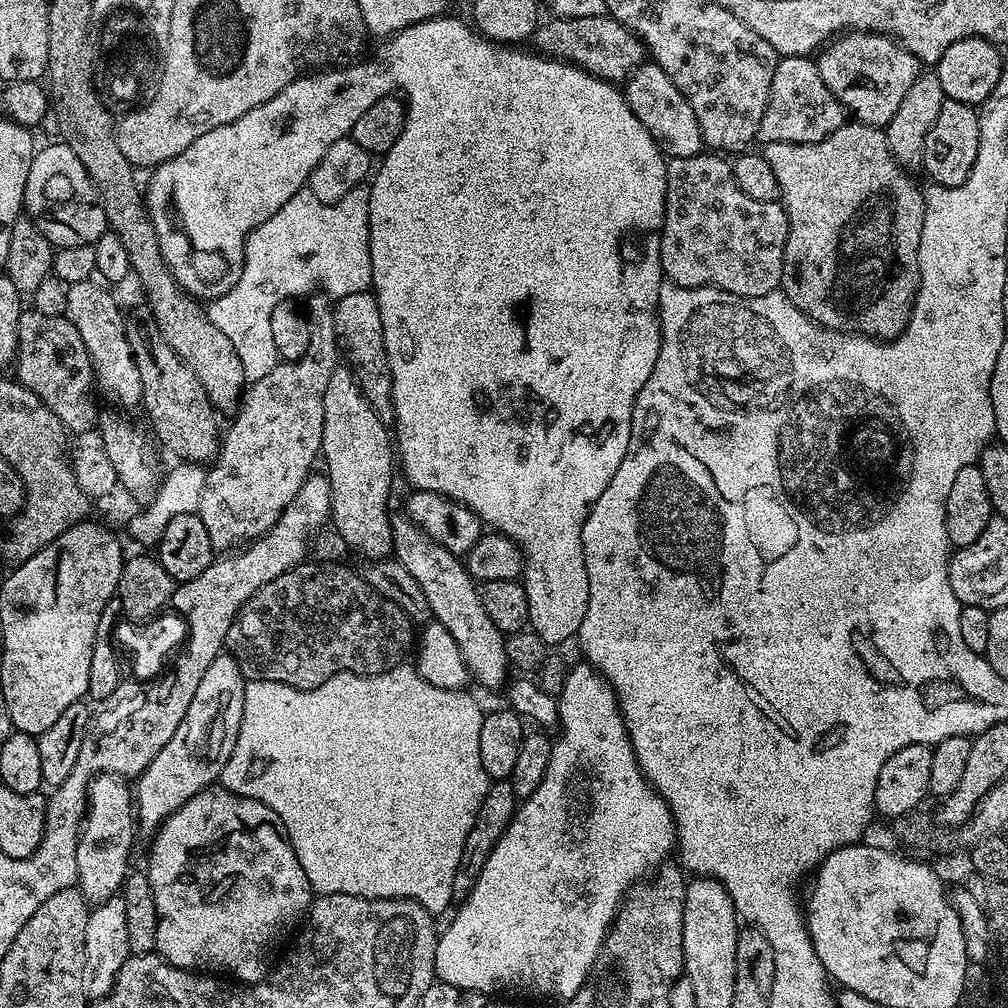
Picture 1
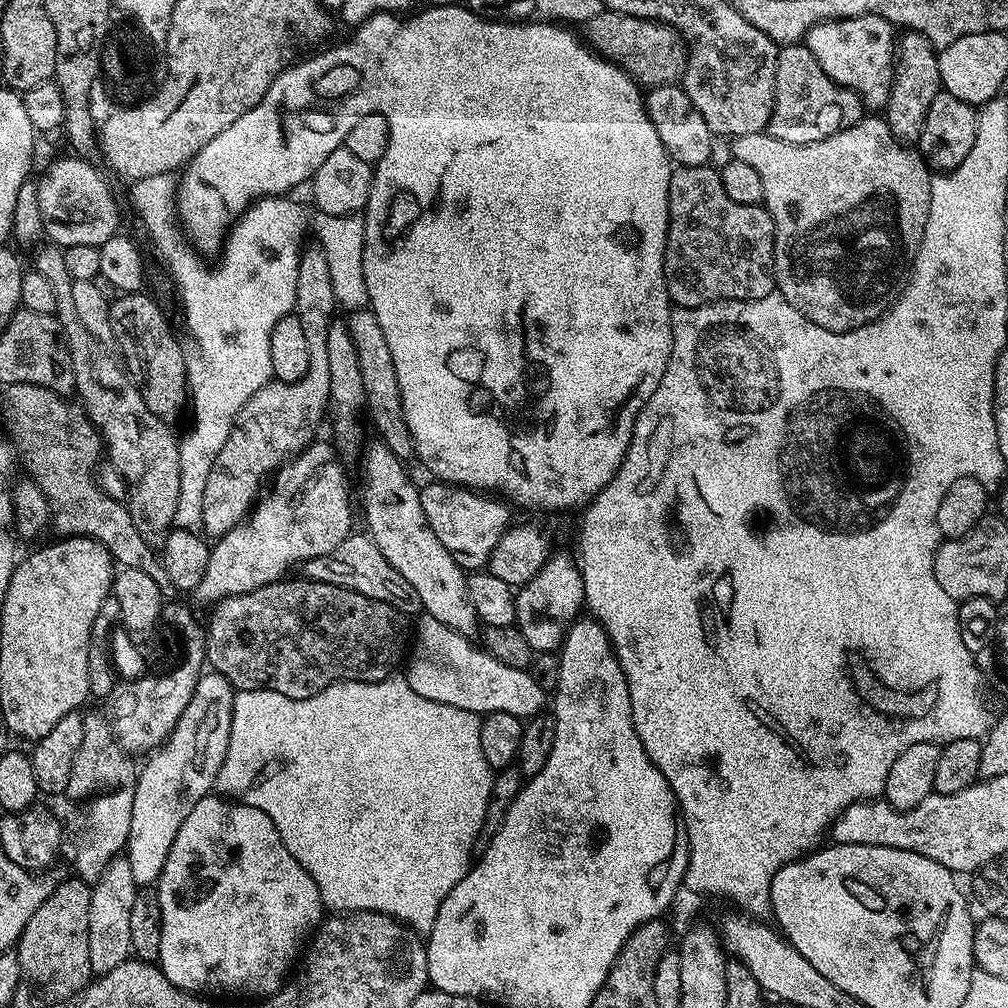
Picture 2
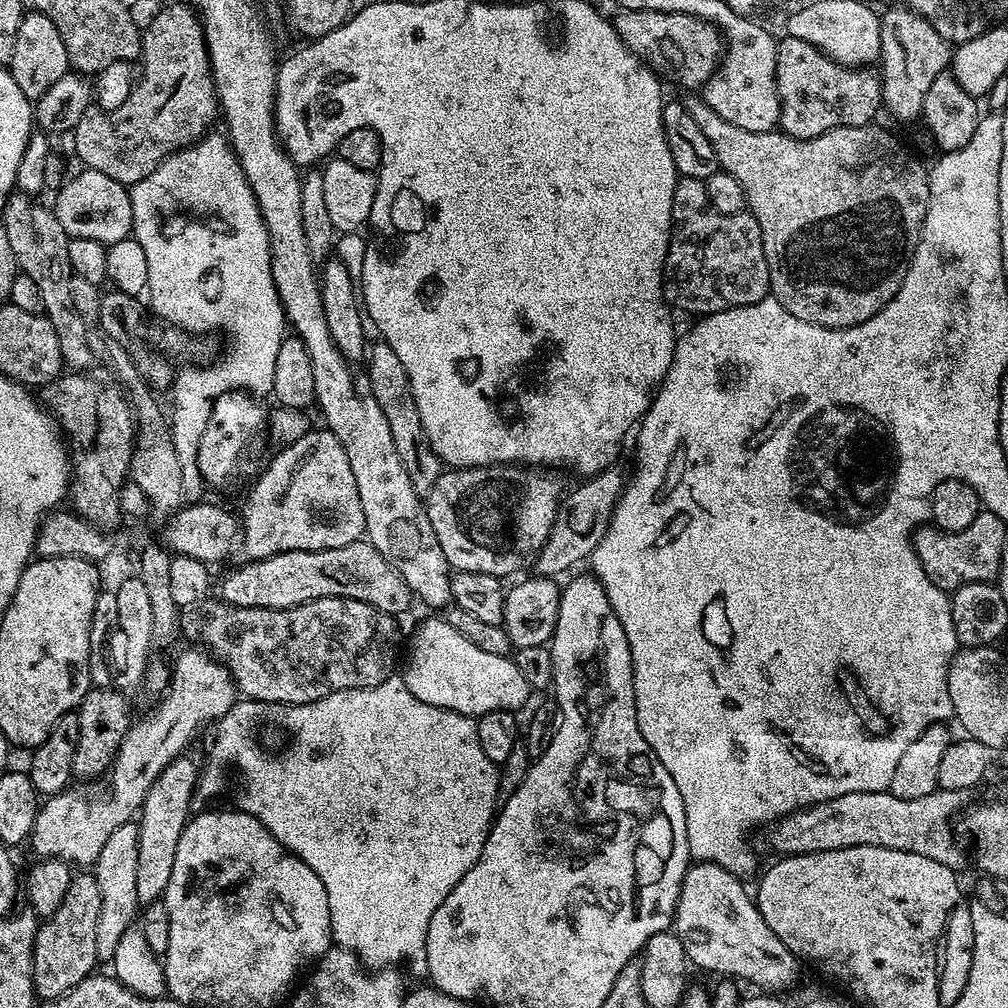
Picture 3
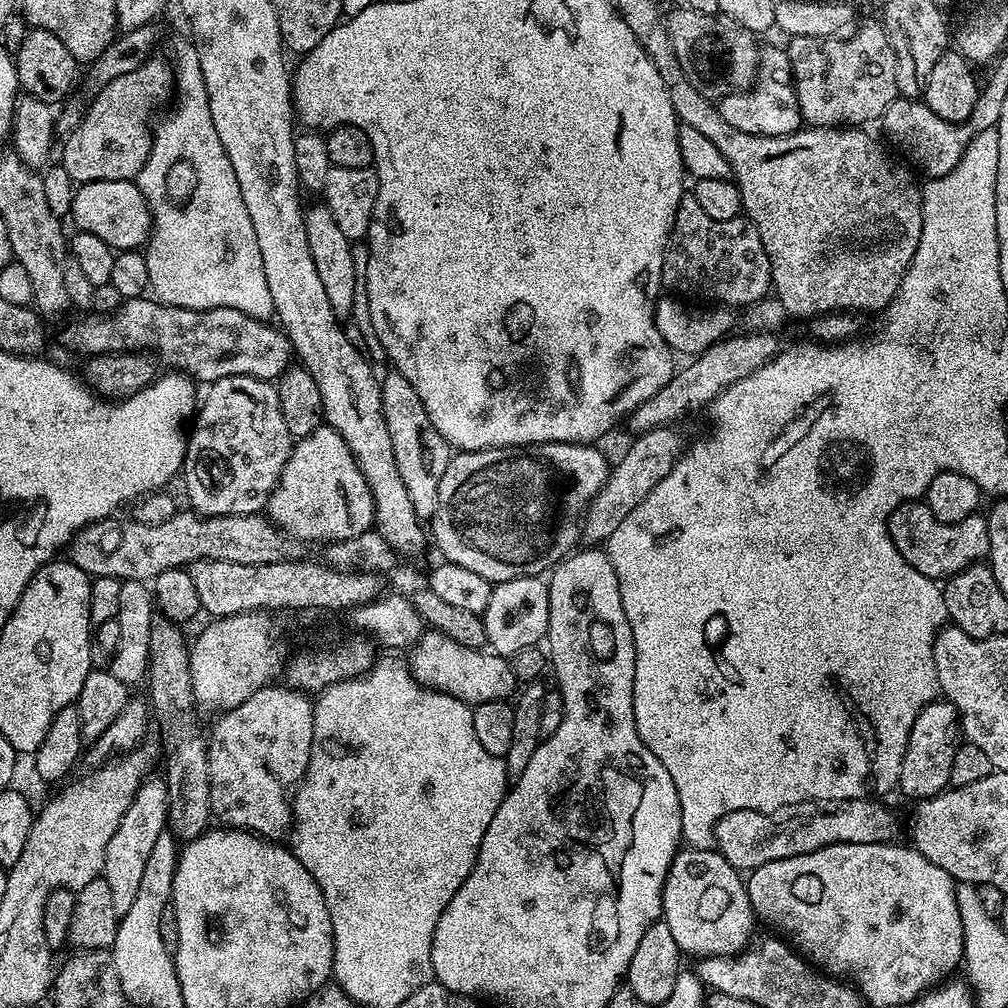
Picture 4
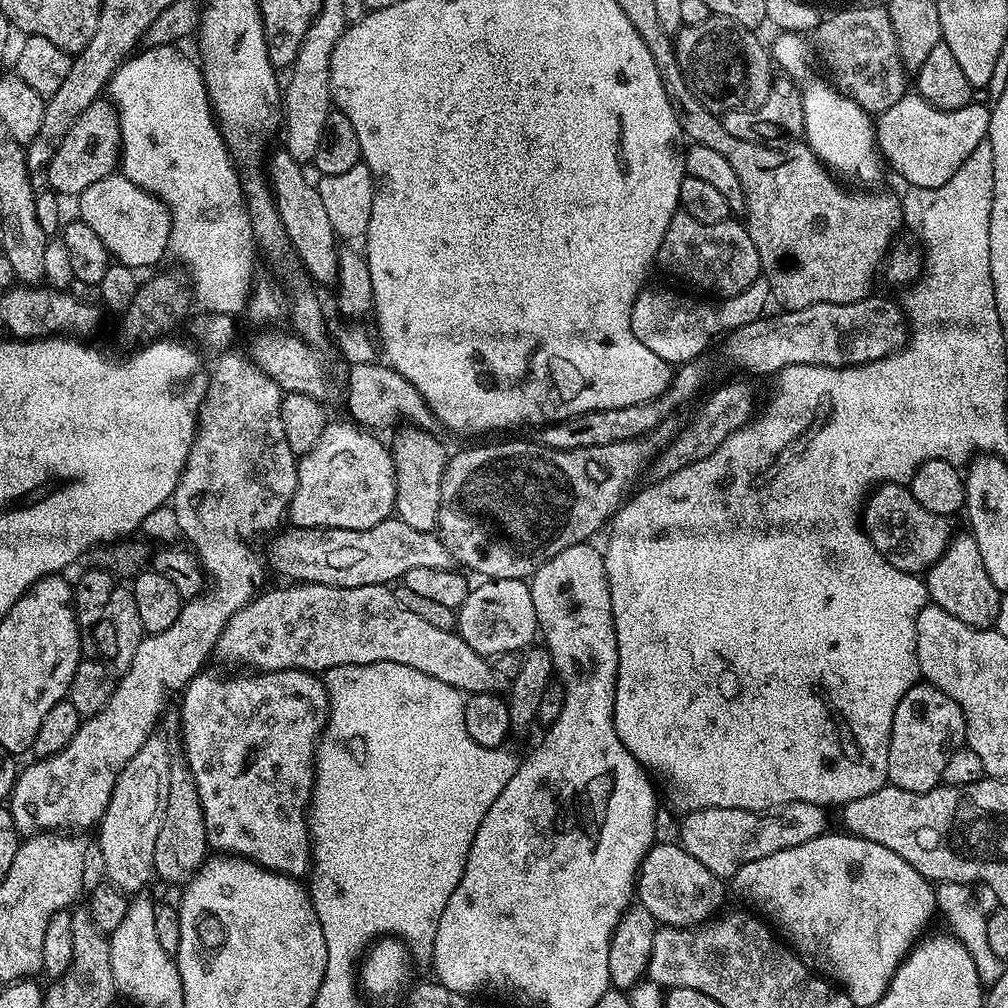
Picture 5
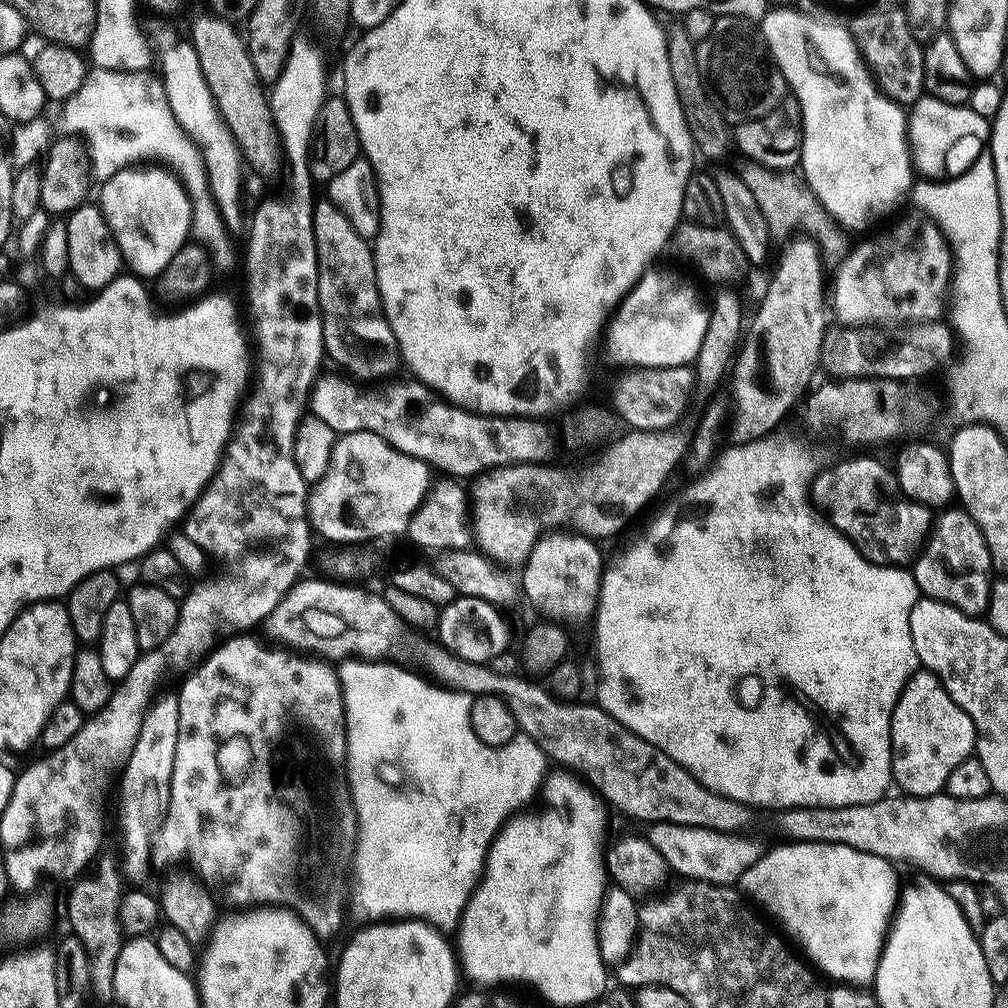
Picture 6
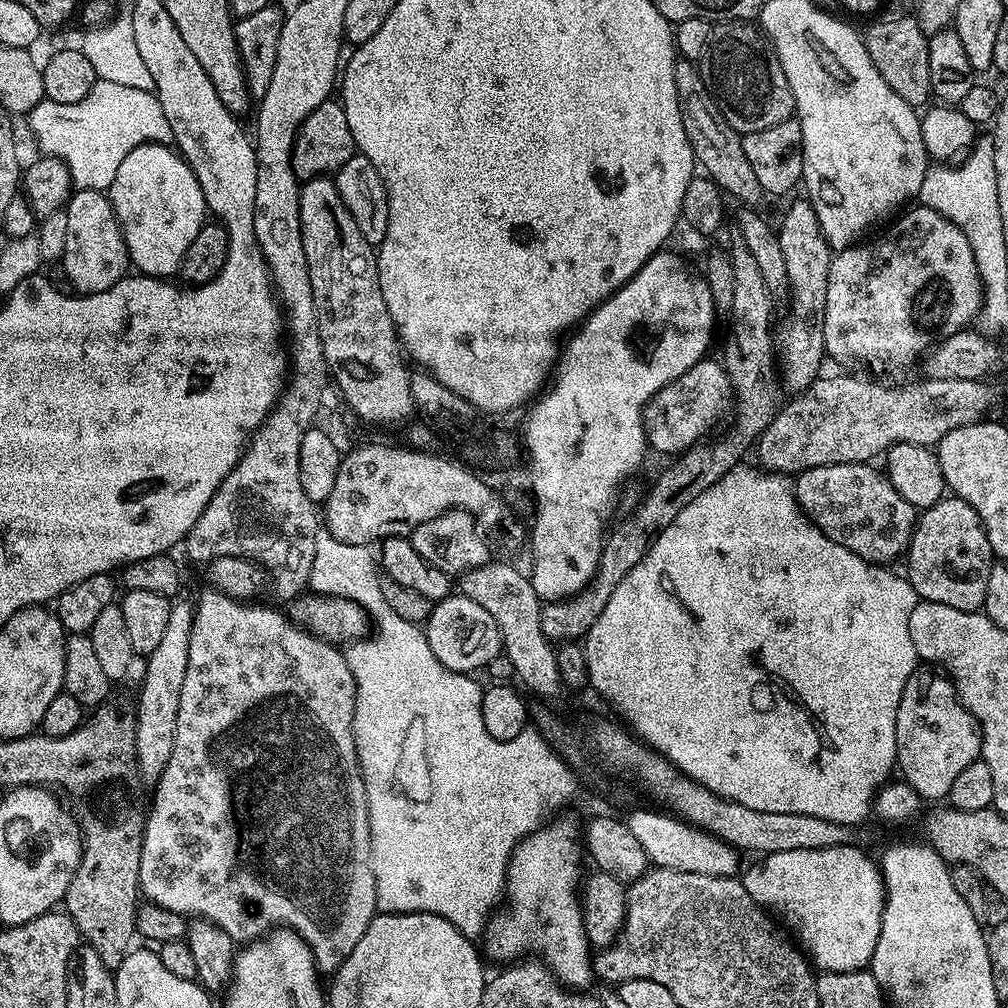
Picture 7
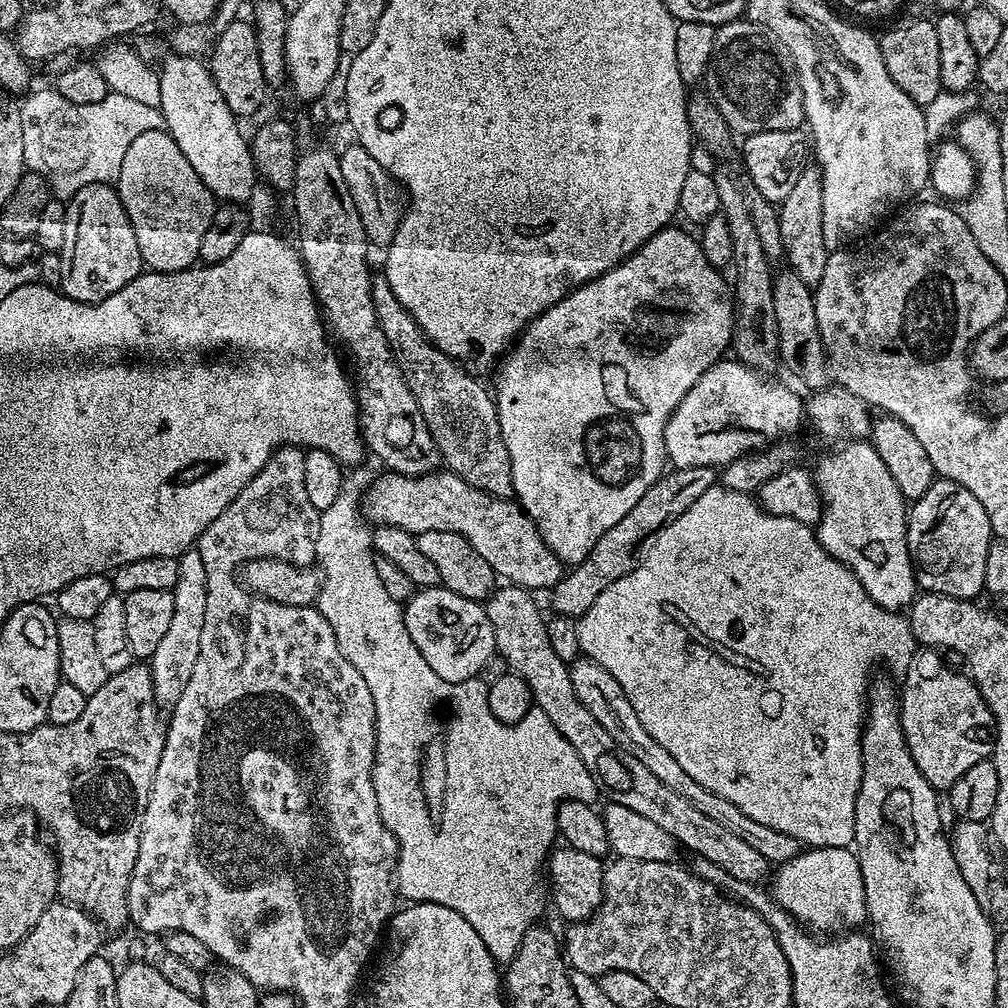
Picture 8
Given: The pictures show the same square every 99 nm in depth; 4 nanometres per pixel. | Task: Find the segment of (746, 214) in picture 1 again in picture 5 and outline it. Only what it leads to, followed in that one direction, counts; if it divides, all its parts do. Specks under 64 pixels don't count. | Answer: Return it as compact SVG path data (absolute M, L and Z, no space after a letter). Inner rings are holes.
M677 210L670 226L666 230L666 238L662 238L662 246L658 257L659 267L664 267L672 276L677 276L684 284L697 288L700 292L713 292L716 298L731 298L741 296L752 287L753 282L761 279L758 246L754 246L754 238L749 234L743 223L735 224L735 219L729 218L717 224L698 222L698 218L690 218L690 214Z

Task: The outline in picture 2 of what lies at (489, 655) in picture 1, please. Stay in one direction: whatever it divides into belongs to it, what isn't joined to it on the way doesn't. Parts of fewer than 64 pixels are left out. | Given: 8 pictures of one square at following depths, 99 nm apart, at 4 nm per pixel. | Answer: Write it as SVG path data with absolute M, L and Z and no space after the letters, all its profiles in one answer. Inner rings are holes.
M379 438L373 440L373 444L371 441L367 445L362 458L362 461L364 460L364 520L368 523L367 535L371 536L378 550L382 550L382 558L386 558L386 562L390 562L390 566L394 566L394 570L398 570L398 574L402 574L402 578L406 578L406 582L410 582L410 586L418 590L420 607L427 615L438 618L442 626L450 626L450 630L458 634L469 638L475 637L478 632L478 621L474 606L470 603L465 569L460 568L458 562L454 562L450 550L446 550L446 546L438 542L434 530L430 530L426 522L426 514L422 514L420 488L408 477L408 472L404 469L407 468L405 461L399 460L394 450L390 450L390 446L386 446L383 440Z

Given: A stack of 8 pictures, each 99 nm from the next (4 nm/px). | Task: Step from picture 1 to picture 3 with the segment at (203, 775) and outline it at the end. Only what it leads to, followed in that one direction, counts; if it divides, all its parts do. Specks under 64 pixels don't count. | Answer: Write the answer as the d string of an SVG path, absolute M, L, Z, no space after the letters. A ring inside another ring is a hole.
M188 754L179 756L173 764L166 766L166 770L162 770L162 774L158 774L154 786L150 786L146 794L144 807L138 813L138 898L144 906L163 897L170 882L170 874L174 871L174 853L178 850L178 838L182 838L182 830L188 824L193 811L192 800L196 796L198 764L196 768L190 757Z

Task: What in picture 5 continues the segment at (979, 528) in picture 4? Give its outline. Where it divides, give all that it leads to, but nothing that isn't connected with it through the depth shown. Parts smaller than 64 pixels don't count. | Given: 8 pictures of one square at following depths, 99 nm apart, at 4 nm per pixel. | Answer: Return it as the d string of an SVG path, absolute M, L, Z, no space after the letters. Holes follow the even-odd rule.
M903 484L879 485L867 497L862 509L862 527L874 546L891 564L903 572L927 573L942 558L954 539L953 521L947 516L930 514L926 506L912 496L911 487Z

